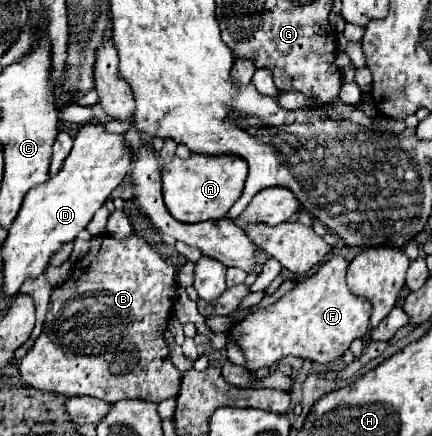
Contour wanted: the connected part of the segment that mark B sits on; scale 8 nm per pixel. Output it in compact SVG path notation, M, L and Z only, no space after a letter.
M136 233L126 241L110 235L92 237L90 251L74 265L70 279L54 287L50 295L48 315L40 337L28 355L20 361L20 375L24 385L58 393L64 397L88 395L102 401L144 399L160 403L178 395L180 371L170 361L170 351L164 339L172 305L174 305L176 271Z

